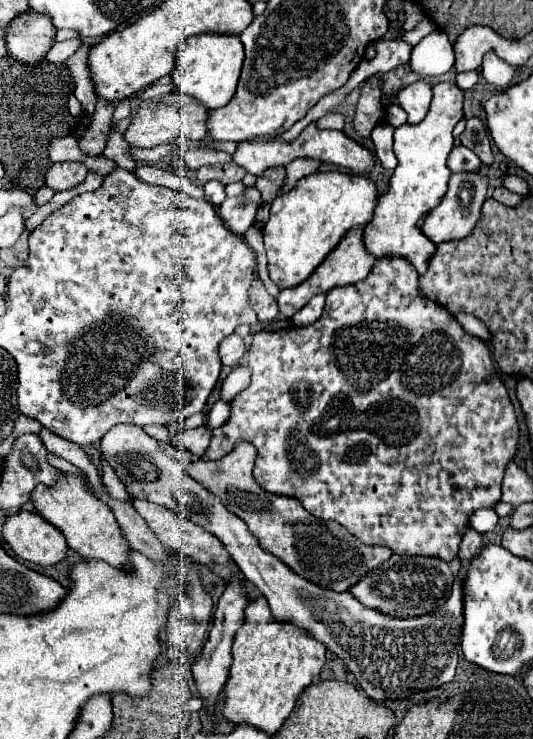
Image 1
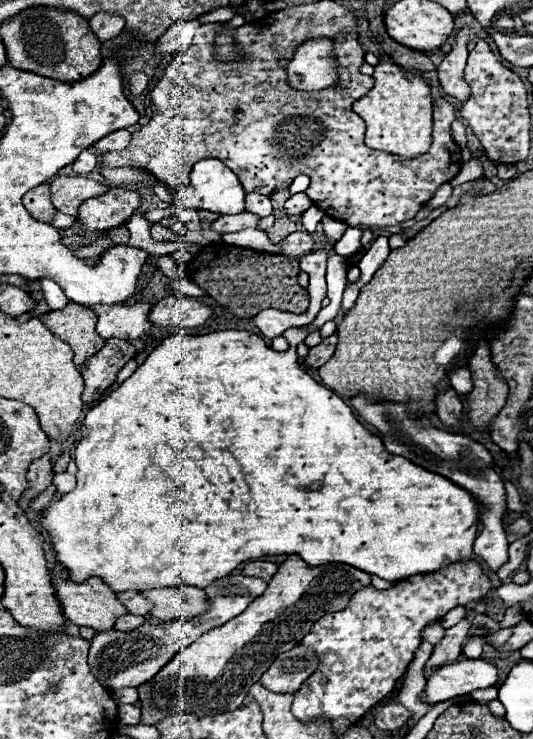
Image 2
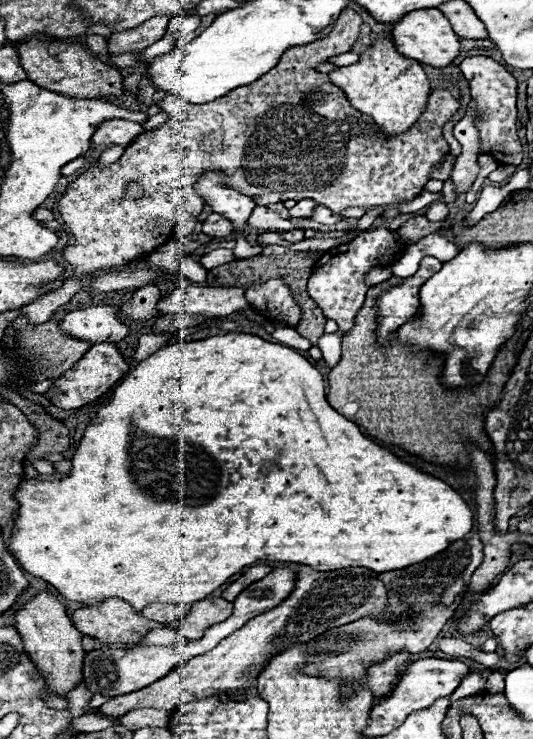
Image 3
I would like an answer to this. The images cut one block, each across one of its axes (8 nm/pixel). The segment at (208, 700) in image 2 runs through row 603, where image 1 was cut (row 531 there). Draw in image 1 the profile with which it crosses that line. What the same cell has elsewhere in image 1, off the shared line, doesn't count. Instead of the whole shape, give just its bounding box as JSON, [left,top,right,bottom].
[190,442,392,592]

